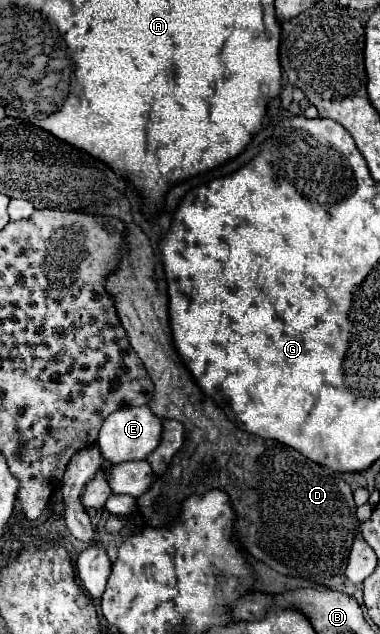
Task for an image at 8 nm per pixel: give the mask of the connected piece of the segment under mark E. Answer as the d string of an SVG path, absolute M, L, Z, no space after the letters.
M137 407L137 409L119 409L117 413L111 413L99 429L97 445L105 461L121 463L145 459L157 447L159 439L161 439L161 419L157 419L149 407Z

